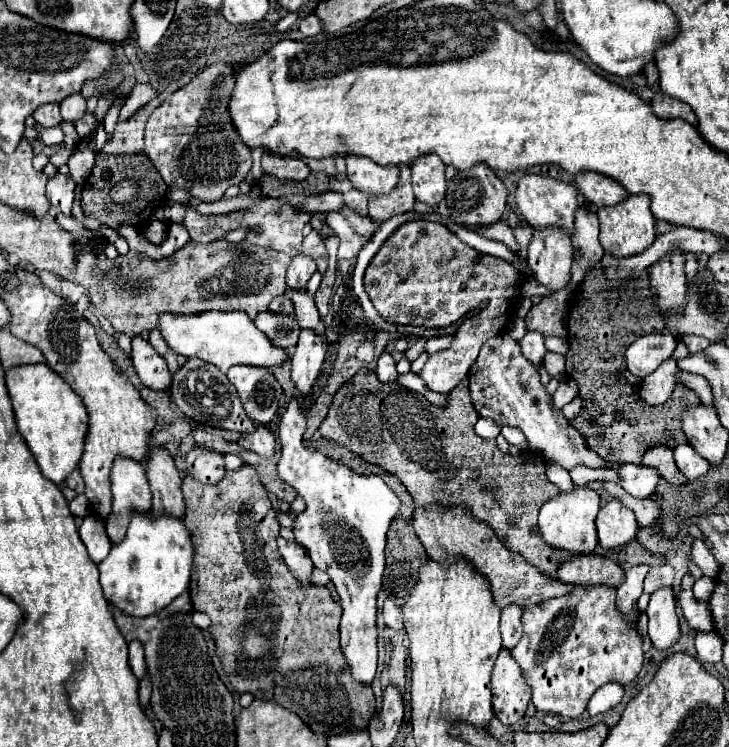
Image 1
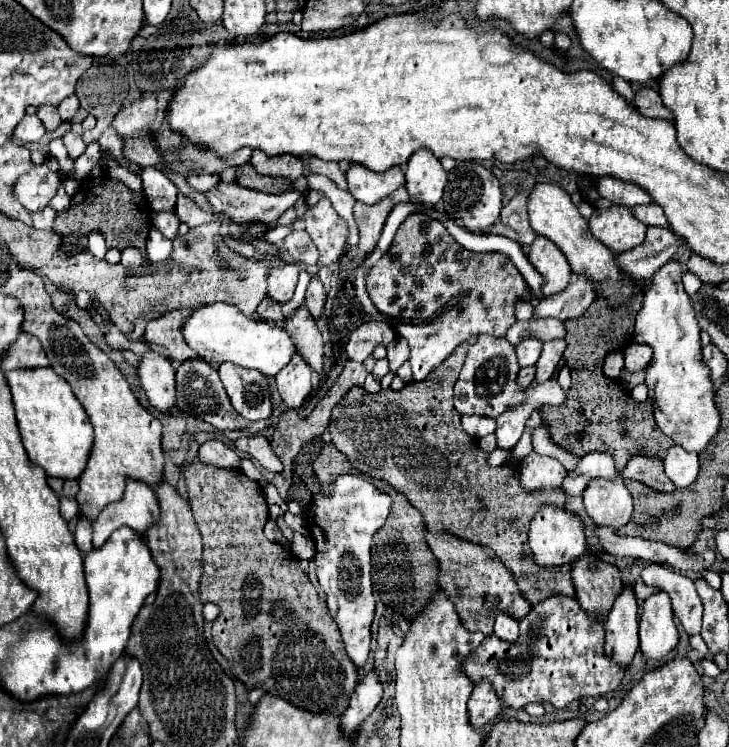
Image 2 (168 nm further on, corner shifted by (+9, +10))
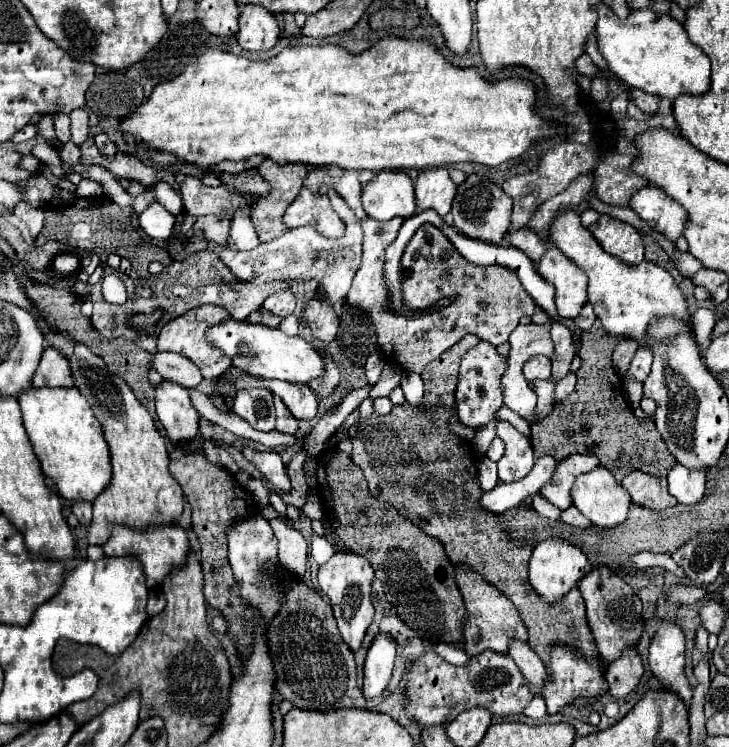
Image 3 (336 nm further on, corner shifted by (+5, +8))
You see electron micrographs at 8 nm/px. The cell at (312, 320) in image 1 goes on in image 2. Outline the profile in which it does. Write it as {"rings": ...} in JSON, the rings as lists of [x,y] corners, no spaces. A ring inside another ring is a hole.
{"rings":[[[296,308],[288,318],[284,318],[284,330],[296,342],[298,352],[306,358],[306,362],[322,374],[322,334],[316,326],[316,320],[306,308]]]}

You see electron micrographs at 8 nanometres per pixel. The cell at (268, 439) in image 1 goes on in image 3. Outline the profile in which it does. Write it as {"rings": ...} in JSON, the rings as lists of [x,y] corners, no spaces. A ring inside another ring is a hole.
{"rings":[[[244,448],[242,454],[262,472],[262,476],[274,486],[276,492],[290,492],[290,478],[276,452],[258,452],[254,448]]]}

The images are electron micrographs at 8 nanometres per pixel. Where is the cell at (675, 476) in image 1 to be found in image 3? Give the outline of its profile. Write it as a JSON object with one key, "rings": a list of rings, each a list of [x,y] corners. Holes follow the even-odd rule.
{"rings":[[[630,472],[622,486],[630,492],[632,502],[650,510],[666,510],[676,506],[678,502],[668,494],[668,486],[664,478],[648,476],[644,472]]]}

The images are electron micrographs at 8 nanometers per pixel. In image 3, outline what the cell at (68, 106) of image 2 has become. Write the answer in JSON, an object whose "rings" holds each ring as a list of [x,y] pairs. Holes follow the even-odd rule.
{"rings":[[[78,108],[76,112],[70,112],[70,118],[72,118],[72,140],[76,146],[82,146],[86,140],[88,140],[88,114],[86,110]]]}

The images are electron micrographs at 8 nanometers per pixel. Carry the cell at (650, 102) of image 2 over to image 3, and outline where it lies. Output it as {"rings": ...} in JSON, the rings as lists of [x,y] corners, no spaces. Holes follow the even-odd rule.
{"rings":[[[630,90],[630,96],[632,96],[632,102],[646,114],[654,114],[658,110],[658,104],[660,104],[660,98],[658,96],[652,96],[652,94],[646,94],[642,90]]]}

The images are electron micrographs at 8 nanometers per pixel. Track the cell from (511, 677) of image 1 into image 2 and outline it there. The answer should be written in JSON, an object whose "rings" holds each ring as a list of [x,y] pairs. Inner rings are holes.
{"rings":[[[482,678],[474,686],[474,692],[472,692],[470,702],[468,702],[468,710],[470,710],[470,718],[472,718],[474,726],[482,728],[486,722],[496,718],[504,708],[506,706],[502,704],[494,686],[486,678]]]}

